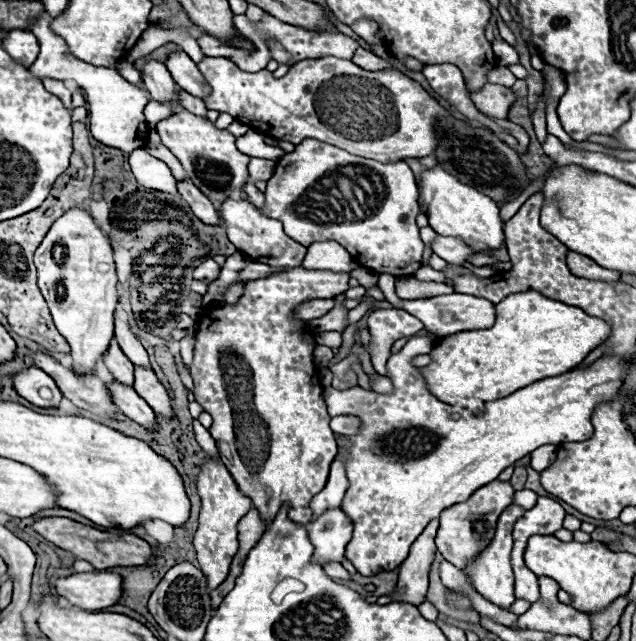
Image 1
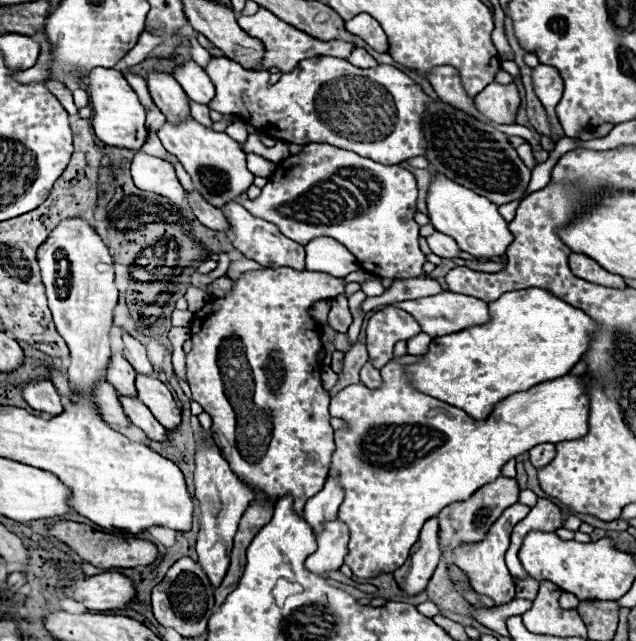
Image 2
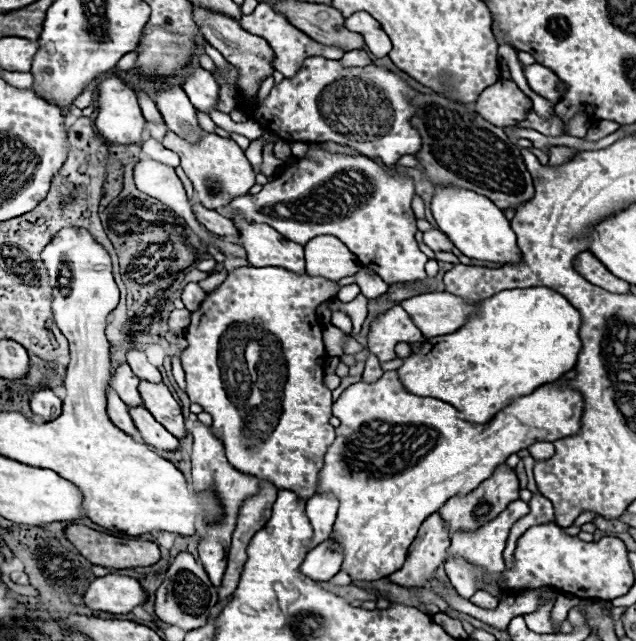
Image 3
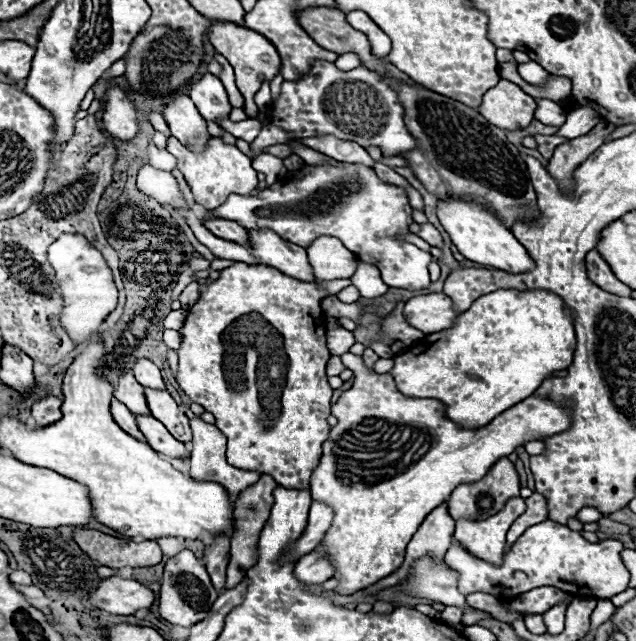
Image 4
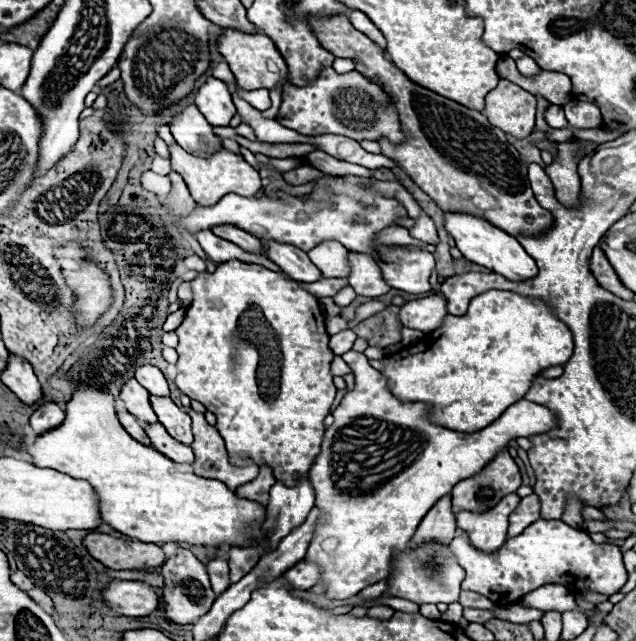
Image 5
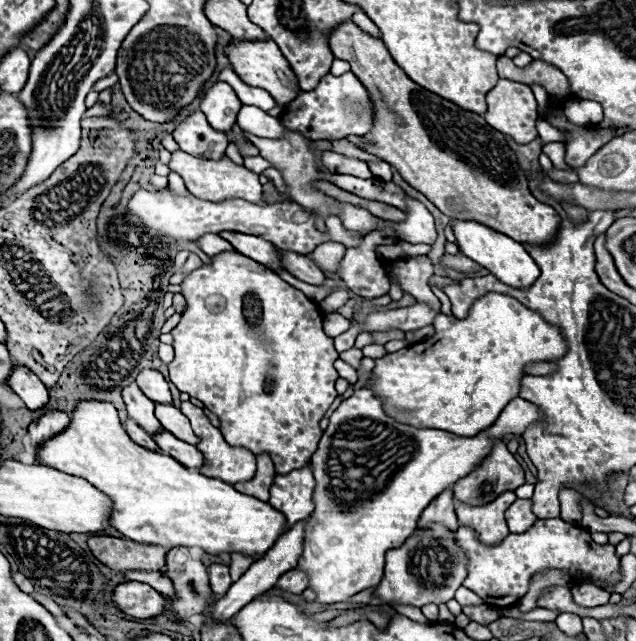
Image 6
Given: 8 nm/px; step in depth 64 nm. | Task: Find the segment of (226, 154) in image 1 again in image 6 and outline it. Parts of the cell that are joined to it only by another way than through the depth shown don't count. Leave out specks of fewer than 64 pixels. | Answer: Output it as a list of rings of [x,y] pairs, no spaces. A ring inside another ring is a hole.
[[[182,150],[172,152],[172,160],[170,160],[170,170],[178,172],[184,182],[186,188],[192,192],[192,196],[196,198],[204,198],[208,202],[222,202],[224,198],[244,198],[250,202],[264,202],[262,200],[262,184],[260,184],[260,174],[250,172],[246,166],[234,164],[228,156],[220,158],[220,160],[204,160],[204,158],[196,158],[190,156]]]

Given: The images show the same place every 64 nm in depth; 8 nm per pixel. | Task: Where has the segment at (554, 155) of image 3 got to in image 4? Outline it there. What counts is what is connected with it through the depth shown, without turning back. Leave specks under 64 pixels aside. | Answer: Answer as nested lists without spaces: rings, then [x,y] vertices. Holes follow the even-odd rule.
[[[602,120],[600,124],[596,124],[588,134],[570,140],[568,144],[560,144],[550,162],[548,162],[548,172],[554,174],[556,180],[562,182],[562,186],[570,186],[570,178],[572,178],[572,168],[576,168],[588,154],[592,154],[592,150],[596,150],[598,146],[604,144],[604,138],[608,134],[612,134],[616,130],[614,124]]]

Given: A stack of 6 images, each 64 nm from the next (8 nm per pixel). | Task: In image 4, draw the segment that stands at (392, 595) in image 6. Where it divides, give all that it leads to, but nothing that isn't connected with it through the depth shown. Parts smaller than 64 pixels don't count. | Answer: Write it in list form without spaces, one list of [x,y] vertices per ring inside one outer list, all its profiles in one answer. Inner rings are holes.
[[[420,558],[412,568],[412,576],[400,586],[412,596],[442,602],[446,606],[458,606],[462,610],[466,608],[466,598],[456,588],[456,572],[444,562]]]

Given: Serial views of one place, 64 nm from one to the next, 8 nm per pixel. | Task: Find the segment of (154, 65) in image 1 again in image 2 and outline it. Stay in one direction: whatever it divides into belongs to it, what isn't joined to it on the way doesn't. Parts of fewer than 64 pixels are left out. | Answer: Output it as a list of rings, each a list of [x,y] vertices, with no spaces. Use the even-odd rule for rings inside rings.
[[[150,68],[146,82],[154,104],[166,114],[168,122],[178,124],[190,116],[188,96],[168,72],[162,72],[160,68]]]

